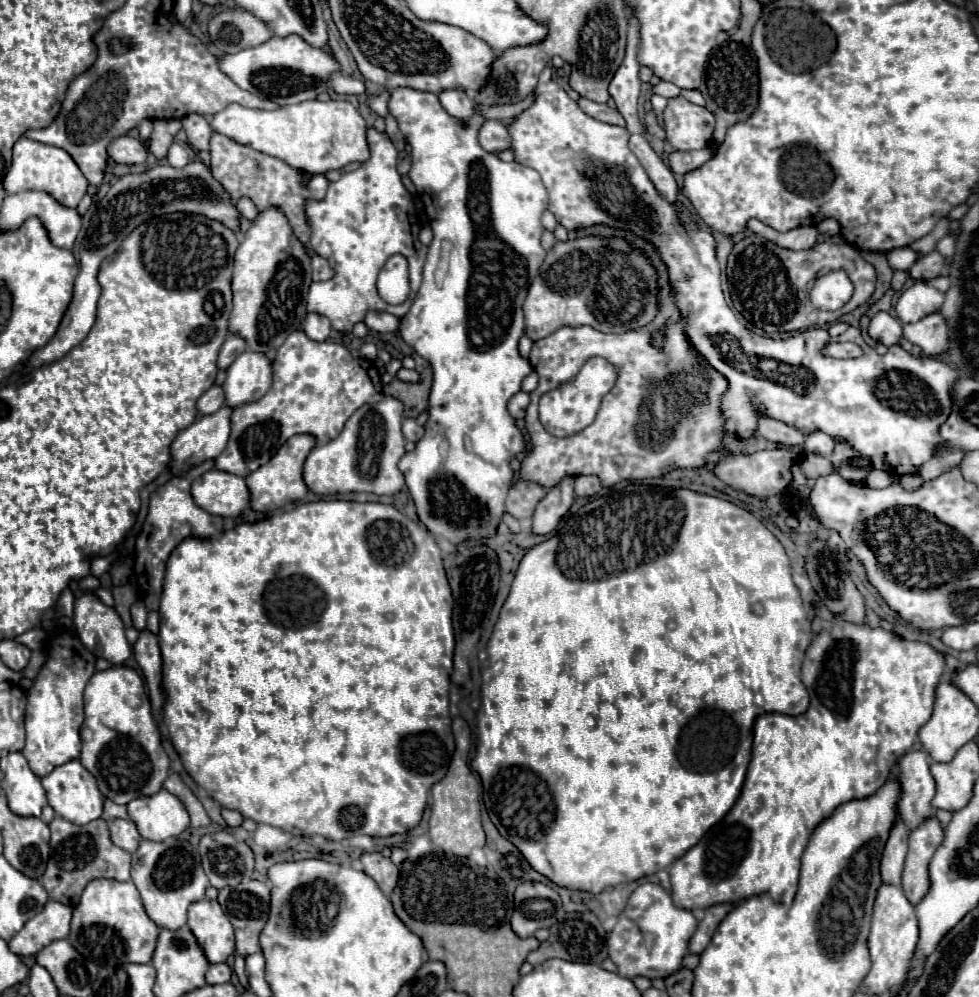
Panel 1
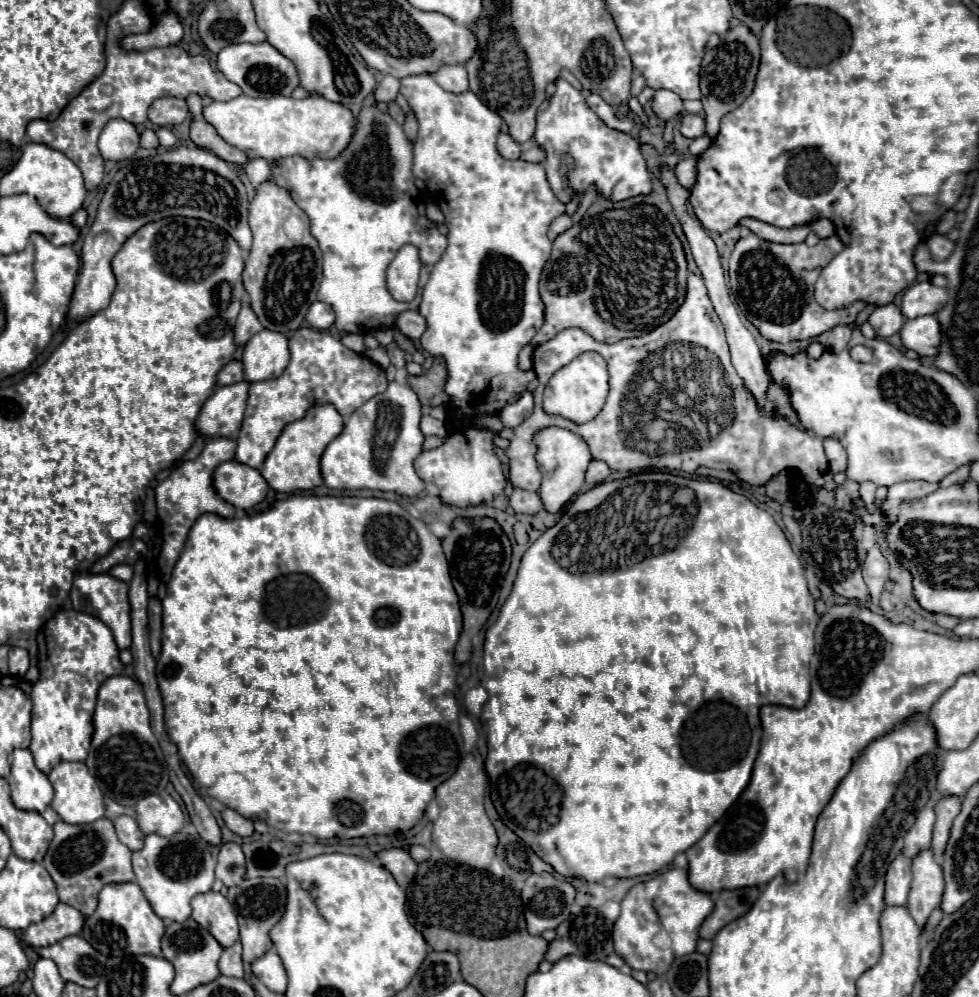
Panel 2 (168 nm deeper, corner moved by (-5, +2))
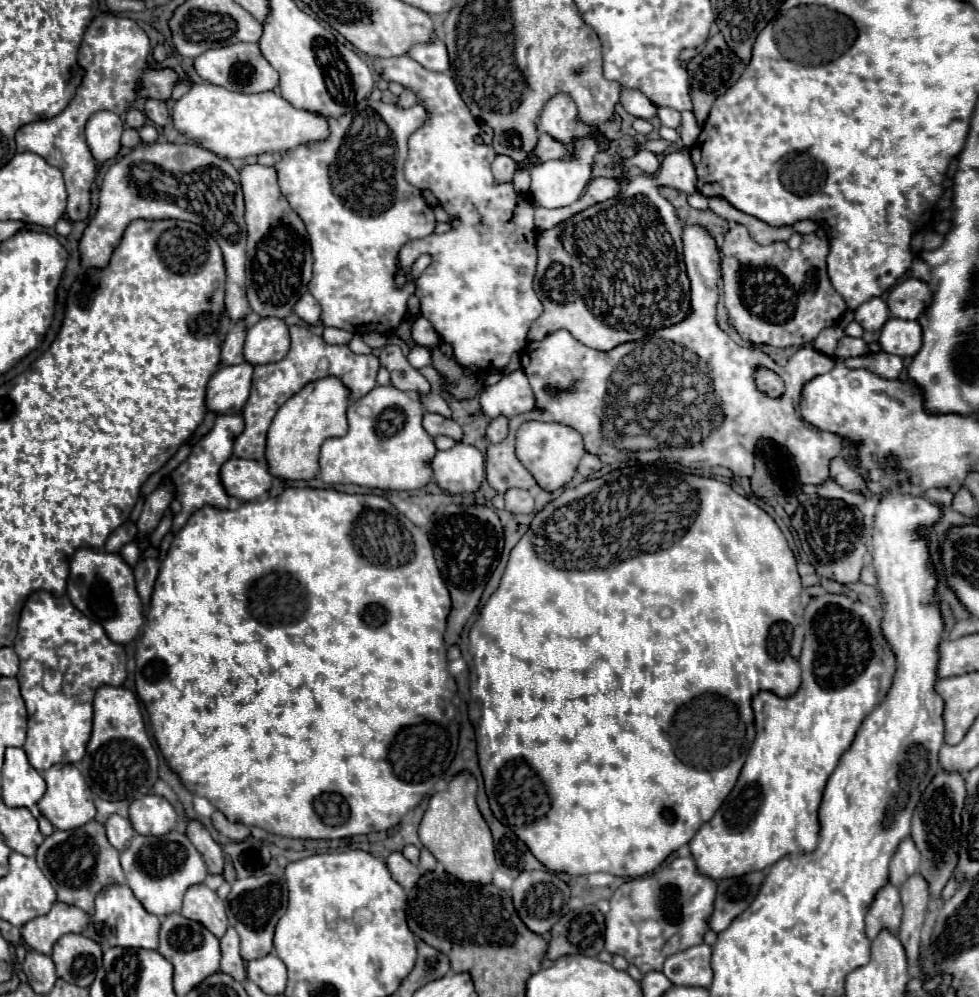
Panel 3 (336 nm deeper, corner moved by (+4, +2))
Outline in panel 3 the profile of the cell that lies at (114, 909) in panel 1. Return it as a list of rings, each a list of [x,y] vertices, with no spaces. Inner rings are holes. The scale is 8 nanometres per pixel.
[[[111,885],[111,887],[105,887],[97,895],[95,913],[89,917],[89,925],[83,931],[83,935],[87,935],[89,939],[93,939],[99,945],[109,945],[109,947],[157,949],[159,925],[161,925],[159,917],[147,913],[127,885]]]

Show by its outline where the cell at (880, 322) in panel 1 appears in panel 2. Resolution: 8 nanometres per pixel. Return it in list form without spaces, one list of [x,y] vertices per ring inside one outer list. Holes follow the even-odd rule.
[[[888,303],[888,305],[876,307],[868,317],[868,323],[874,327],[878,337],[890,337],[902,329],[904,315],[894,303]]]

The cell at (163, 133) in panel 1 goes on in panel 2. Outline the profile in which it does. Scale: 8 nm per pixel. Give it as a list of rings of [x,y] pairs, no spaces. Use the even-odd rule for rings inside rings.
[[[144,129],[140,133],[140,147],[144,147],[144,149],[156,149],[158,147],[158,137],[152,129]]]

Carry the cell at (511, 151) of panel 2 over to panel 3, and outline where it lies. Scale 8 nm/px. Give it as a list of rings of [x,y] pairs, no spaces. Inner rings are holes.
[[[495,155],[493,163],[491,163],[495,181],[497,181],[497,183],[511,181],[511,179],[513,179],[513,173],[515,173],[515,167],[517,167],[517,163],[515,163],[509,155]]]

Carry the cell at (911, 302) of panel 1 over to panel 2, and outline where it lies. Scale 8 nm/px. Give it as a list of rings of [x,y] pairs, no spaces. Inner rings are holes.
[[[930,281],[910,285],[902,295],[902,313],[908,319],[916,319],[922,315],[934,315],[948,301],[948,291],[932,285]]]

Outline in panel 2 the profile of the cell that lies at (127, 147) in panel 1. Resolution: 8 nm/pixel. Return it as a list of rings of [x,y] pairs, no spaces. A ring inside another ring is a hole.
[[[110,119],[100,133],[98,149],[104,159],[124,161],[136,153],[138,143],[140,135],[132,123],[124,119]]]

